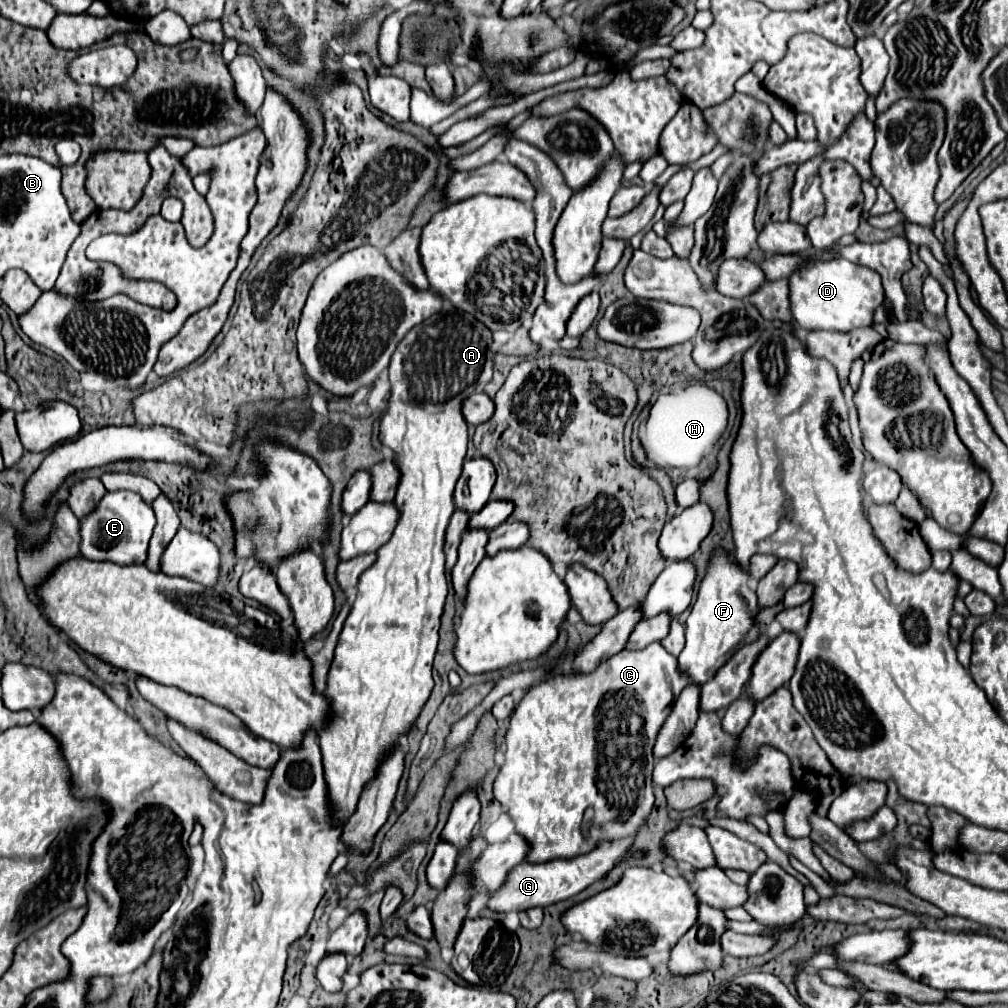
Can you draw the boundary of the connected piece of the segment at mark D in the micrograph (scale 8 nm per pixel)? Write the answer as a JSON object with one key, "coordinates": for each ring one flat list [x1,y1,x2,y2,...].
{"coordinates":[[830,259,804,263,798,271,790,273,790,311,796,323,810,329,830,329,830,331,850,331,856,327,868,327,872,321,872,311,884,301,882,279,876,271,864,265,856,265,848,259]]}

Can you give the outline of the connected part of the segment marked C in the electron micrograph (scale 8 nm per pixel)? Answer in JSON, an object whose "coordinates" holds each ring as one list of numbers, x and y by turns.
{"coordinates":[[650,643,646,649,640,651,620,651,618,655,612,655,608,661,600,663,592,673,588,675,578,675,578,673,570,673,570,675,558,675,552,677,548,681,542,681,540,685,534,685,524,699,520,701,520,705,514,709,512,717,510,717,510,727,506,733,506,761,494,781,494,797,506,807,510,819,516,825,516,833,520,837,526,839,528,843,528,853,526,853,526,863,544,863,544,861,552,861,552,859,570,859,576,855,582,855,586,851,592,851,598,841,602,837,608,839,626,839,626,837,634,837,636,831,646,823,648,815,654,809,654,793,652,793,652,769,654,769,654,743,656,743,656,735,660,731,660,727,664,725,666,717,672,711,672,703,676,701,676,697,680,695,680,691,688,685,688,675,684,675,678,667,678,659,674,655,670,655,662,643]]}

